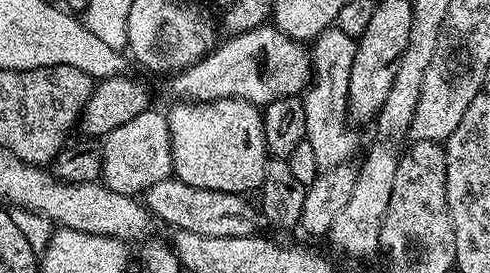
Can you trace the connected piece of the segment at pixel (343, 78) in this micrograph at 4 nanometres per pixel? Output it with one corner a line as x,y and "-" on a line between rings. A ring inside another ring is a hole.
336,25
325,28
314,38
311,47
313,78
302,96
307,120
305,137
314,148
315,159
323,171
352,160
359,145
358,135
345,123
349,117
350,75
356,50
356,40
339,31

